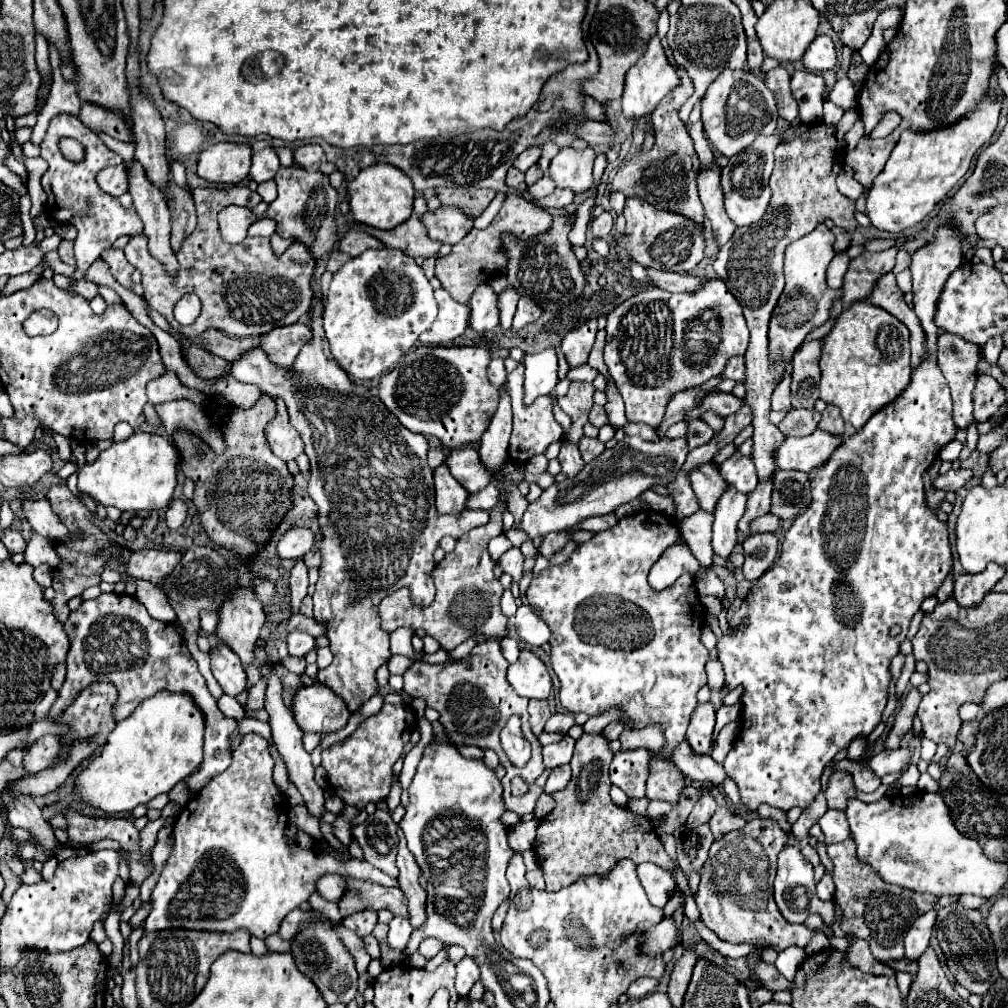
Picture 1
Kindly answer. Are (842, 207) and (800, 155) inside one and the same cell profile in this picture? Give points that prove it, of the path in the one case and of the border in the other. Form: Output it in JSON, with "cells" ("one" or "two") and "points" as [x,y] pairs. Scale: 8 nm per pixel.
{"cells":"one","points":[[842,206],[808,177]]}

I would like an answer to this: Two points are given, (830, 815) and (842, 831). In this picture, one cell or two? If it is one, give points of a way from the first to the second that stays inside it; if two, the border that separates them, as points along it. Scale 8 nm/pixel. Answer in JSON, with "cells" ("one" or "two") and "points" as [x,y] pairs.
{"cells":"one","points":[[839,830]]}

